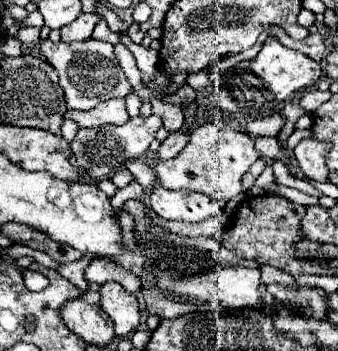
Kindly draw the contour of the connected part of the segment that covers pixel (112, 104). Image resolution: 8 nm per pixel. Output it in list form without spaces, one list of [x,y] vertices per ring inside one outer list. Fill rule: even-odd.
[[[109,99],[99,103],[91,111],[67,111],[65,119],[77,121],[79,127],[101,127],[107,123],[125,123],[129,113],[125,111],[125,99]]]

